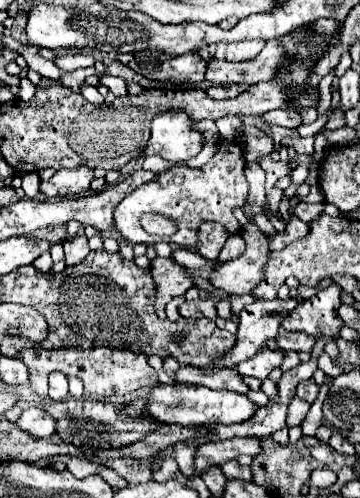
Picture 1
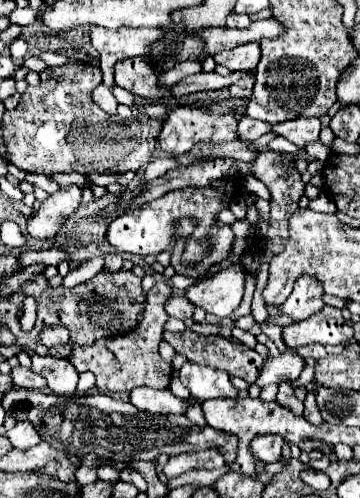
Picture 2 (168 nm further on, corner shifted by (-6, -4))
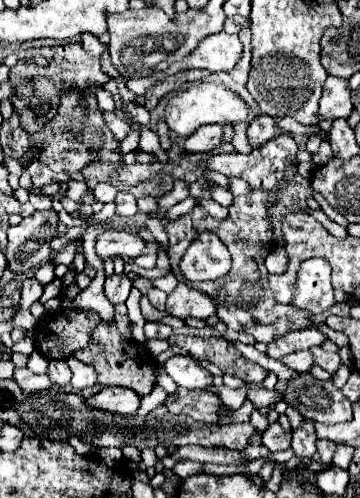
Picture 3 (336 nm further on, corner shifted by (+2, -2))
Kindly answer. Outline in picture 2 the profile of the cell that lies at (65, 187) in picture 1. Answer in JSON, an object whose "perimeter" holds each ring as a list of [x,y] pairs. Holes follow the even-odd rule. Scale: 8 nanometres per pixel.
{"perimeter":[[[72,184],[58,188],[54,194],[50,194],[36,214],[28,222],[28,234],[40,240],[52,240],[60,234],[62,226],[60,220],[66,220],[76,212],[76,208],[82,202],[82,188]]]}

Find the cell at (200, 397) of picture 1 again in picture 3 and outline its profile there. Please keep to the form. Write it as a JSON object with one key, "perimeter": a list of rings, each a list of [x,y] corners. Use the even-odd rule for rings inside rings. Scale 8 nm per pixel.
{"perimeter":[[[102,388],[98,394],[86,398],[86,406],[92,410],[102,410],[110,414],[134,414],[140,406],[140,396],[124,388]]]}

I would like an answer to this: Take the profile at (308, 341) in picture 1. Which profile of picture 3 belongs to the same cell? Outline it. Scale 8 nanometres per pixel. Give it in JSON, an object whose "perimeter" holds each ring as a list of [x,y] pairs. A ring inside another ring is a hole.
{"perimeter":[[[314,348],[312,352],[316,354],[316,364],[330,375],[333,375],[340,368],[340,364],[342,364],[338,352],[326,352],[322,348]]]}

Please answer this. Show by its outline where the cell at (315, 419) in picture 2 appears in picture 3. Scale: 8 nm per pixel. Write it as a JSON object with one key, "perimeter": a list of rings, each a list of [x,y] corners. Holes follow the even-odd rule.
{"perimeter":[[[306,422],[300,430],[294,430],[292,450],[294,450],[294,456],[300,460],[310,458],[316,452],[316,434],[314,434],[310,422]]]}

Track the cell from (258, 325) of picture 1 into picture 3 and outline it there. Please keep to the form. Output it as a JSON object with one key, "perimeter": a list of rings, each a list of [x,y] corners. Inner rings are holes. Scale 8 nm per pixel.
{"perimeter":[[[312,258],[302,262],[296,282],[296,298],[292,304],[312,314],[320,314],[336,304],[330,282],[330,264],[326,258]]]}

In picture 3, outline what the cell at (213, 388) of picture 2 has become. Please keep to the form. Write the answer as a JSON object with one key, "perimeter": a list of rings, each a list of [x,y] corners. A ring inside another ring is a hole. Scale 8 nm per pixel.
{"perimeter":[[[172,356],[164,362],[164,370],[180,388],[196,390],[212,384],[212,374],[204,370],[192,356]]]}

